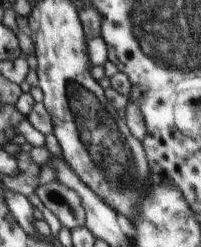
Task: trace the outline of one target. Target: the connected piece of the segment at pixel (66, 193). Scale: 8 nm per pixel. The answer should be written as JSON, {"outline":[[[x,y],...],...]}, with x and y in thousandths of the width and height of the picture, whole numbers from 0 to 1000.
{"outline":[[[294,729],[239,745],[204,745],[184,789],[214,830],[259,854],[313,919],[348,931],[428,911],[428,854],[408,826],[408,798],[343,753]]]}

